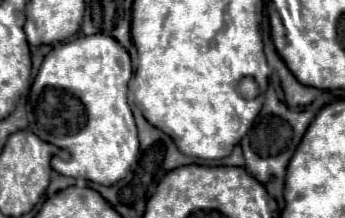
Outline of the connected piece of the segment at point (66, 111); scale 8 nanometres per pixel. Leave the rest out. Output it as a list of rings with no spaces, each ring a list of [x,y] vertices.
[[[96,33],[90,37],[76,37],[66,43],[54,45],[44,57],[44,63],[32,83],[28,95],[28,123],[30,131],[42,141],[60,149],[52,157],[52,169],[66,177],[82,177],[100,185],[114,185],[138,161],[140,145],[134,115],[128,105],[128,81],[132,77],[132,61],[128,51],[110,35]]]

